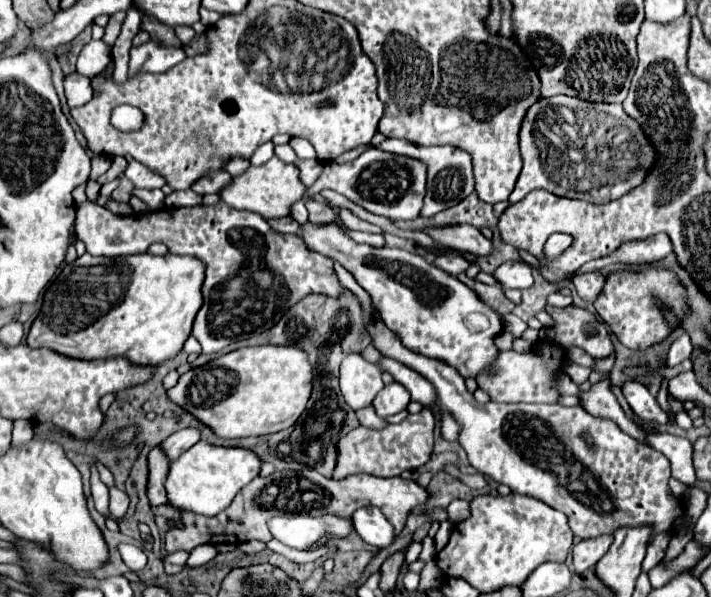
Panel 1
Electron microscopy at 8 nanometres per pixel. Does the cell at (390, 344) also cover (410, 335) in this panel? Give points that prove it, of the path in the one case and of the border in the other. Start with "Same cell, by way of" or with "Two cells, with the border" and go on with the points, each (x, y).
Two cells, with the border (375, 308), (379, 310), (379, 314), (383, 322), (389, 327), (389, 330), (392, 330), (392, 333), (398, 334), (401, 342), (409, 350), (442, 360)

